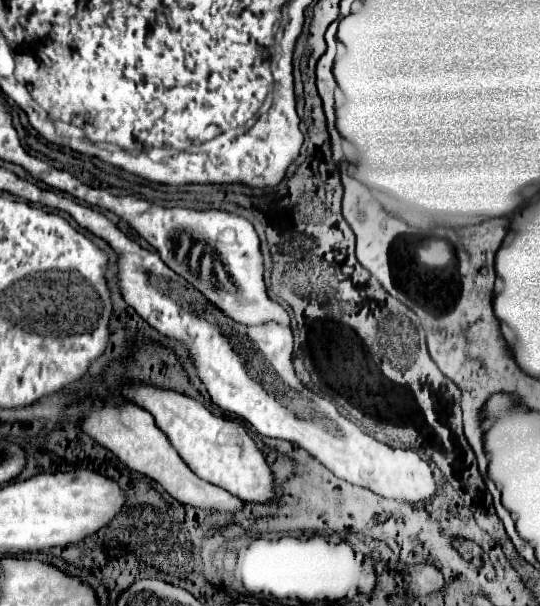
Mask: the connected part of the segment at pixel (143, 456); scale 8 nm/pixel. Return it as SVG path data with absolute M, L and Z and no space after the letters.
M137 405L101 407L101 409L95 409L89 417L85 417L85 421L81 423L81 429L85 433L89 433L95 441L99 441L103 447L113 451L127 467L161 483L177 501L181 501L185 505L223 509L223 511L241 509L241 501L235 495L193 475L193 471L187 467L187 463L175 451L175 447L171 445L167 435L157 427L157 423L149 411L145 411Z

